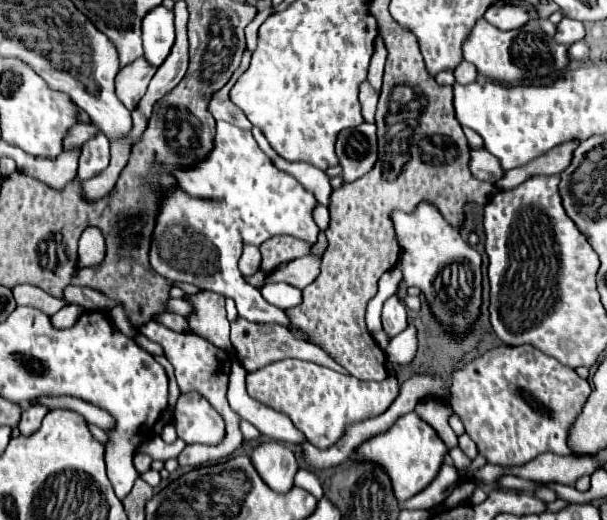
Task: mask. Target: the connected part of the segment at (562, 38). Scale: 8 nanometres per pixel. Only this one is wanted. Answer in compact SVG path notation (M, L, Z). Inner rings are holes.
M565 18L557 24L557 34L555 34L555 40L559 44L565 44L565 46L571 46L573 42L577 40L583 40L585 36L585 28L581 22L577 20L571 20L571 18Z

